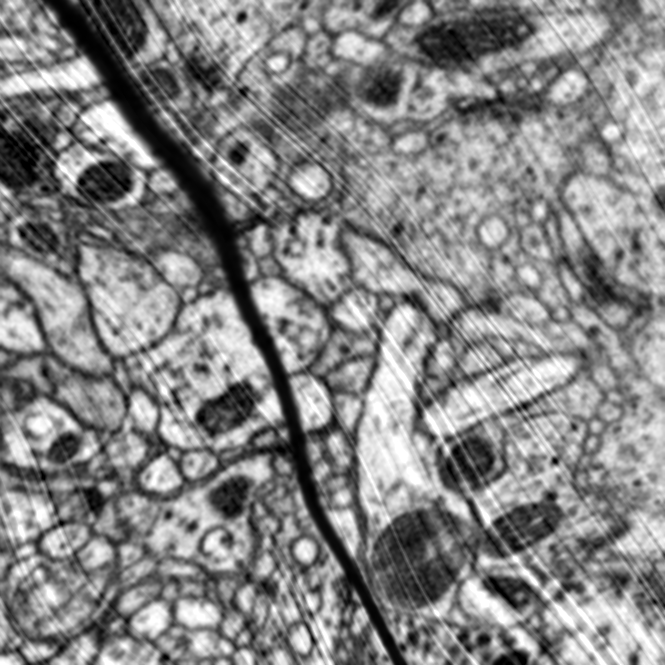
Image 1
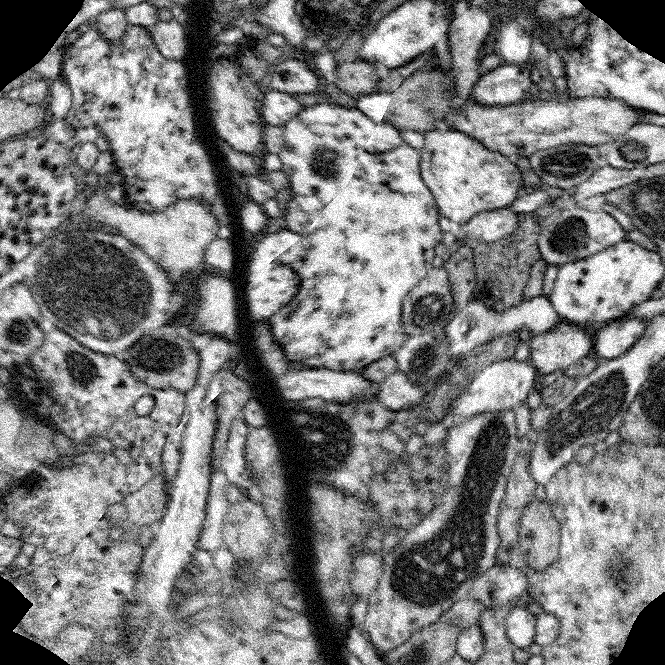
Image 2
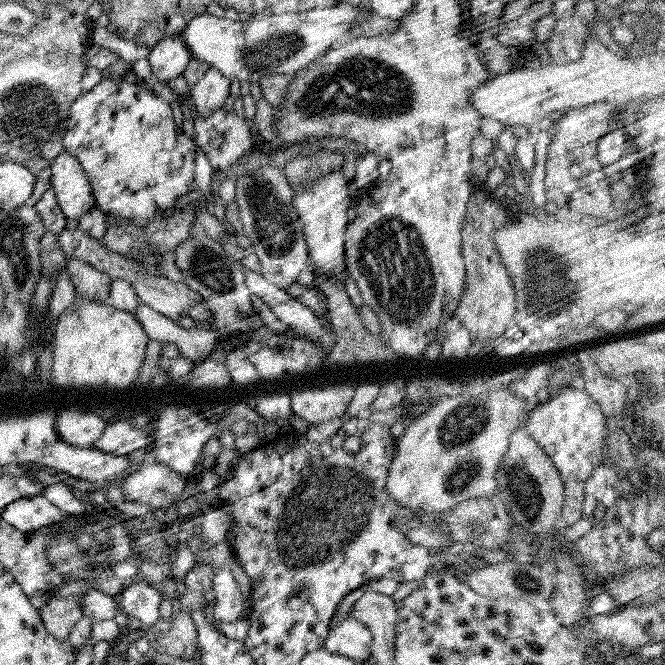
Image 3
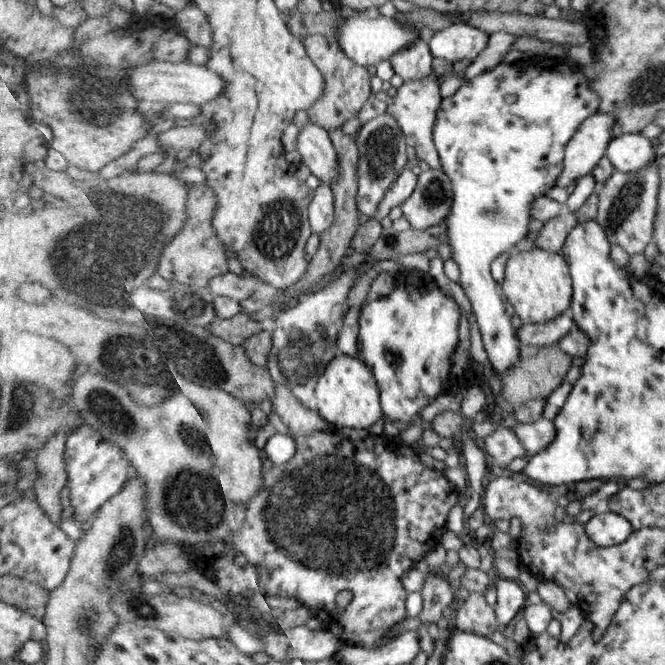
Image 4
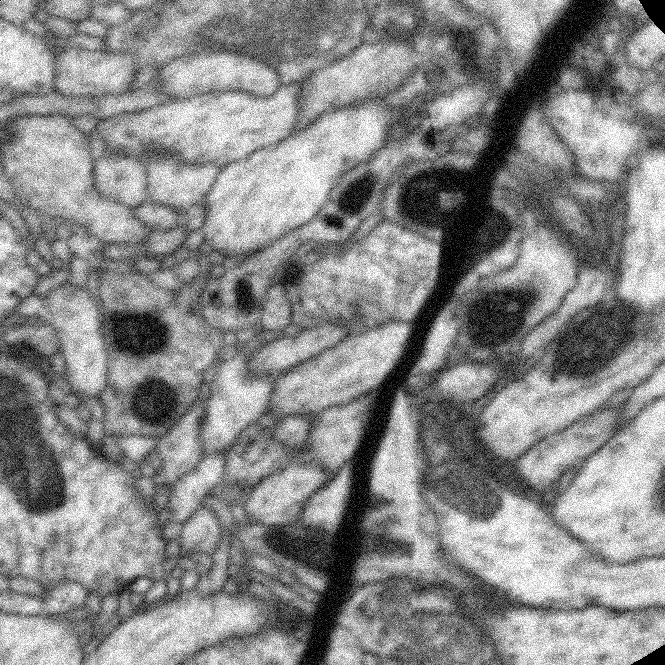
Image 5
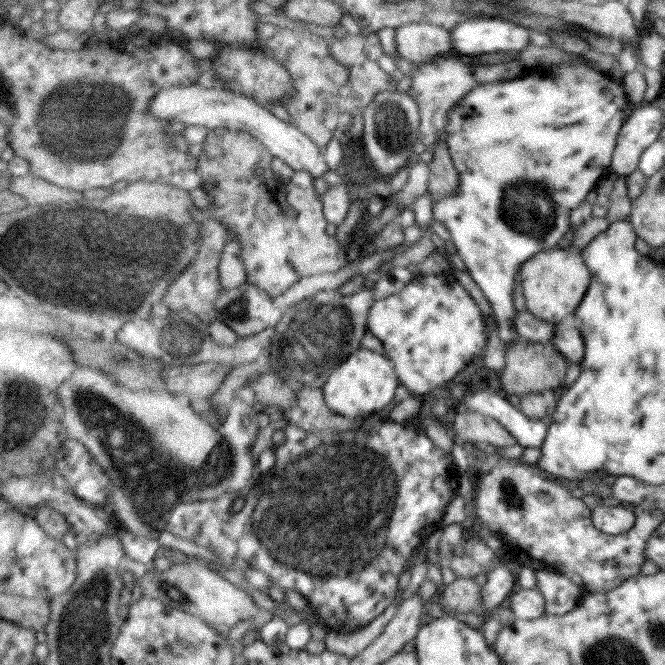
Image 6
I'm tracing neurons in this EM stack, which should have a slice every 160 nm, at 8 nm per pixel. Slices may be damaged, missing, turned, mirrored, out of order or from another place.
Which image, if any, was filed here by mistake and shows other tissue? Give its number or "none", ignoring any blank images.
5

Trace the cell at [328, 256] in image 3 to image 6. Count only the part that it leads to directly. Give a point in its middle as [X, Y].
[218, 108]

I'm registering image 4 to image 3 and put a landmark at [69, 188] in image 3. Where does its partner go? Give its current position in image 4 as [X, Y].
[579, 159]

